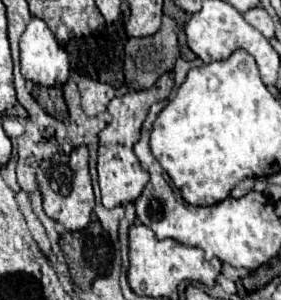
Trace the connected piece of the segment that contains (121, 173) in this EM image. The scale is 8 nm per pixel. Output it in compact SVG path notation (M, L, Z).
M169 71L163 77L159 77L159 81L151 89L127 93L123 97L113 99L107 105L111 123L99 133L99 163L97 163L101 197L103 197L103 205L107 209L113 209L113 207L125 205L125 203L133 203L143 193L143 189L149 181L149 175L147 175L147 171L141 169L139 159L133 153L133 145L141 137L141 125L147 117L149 107L161 99L167 99L173 89L175 89L175 79L173 79L173 71Z

